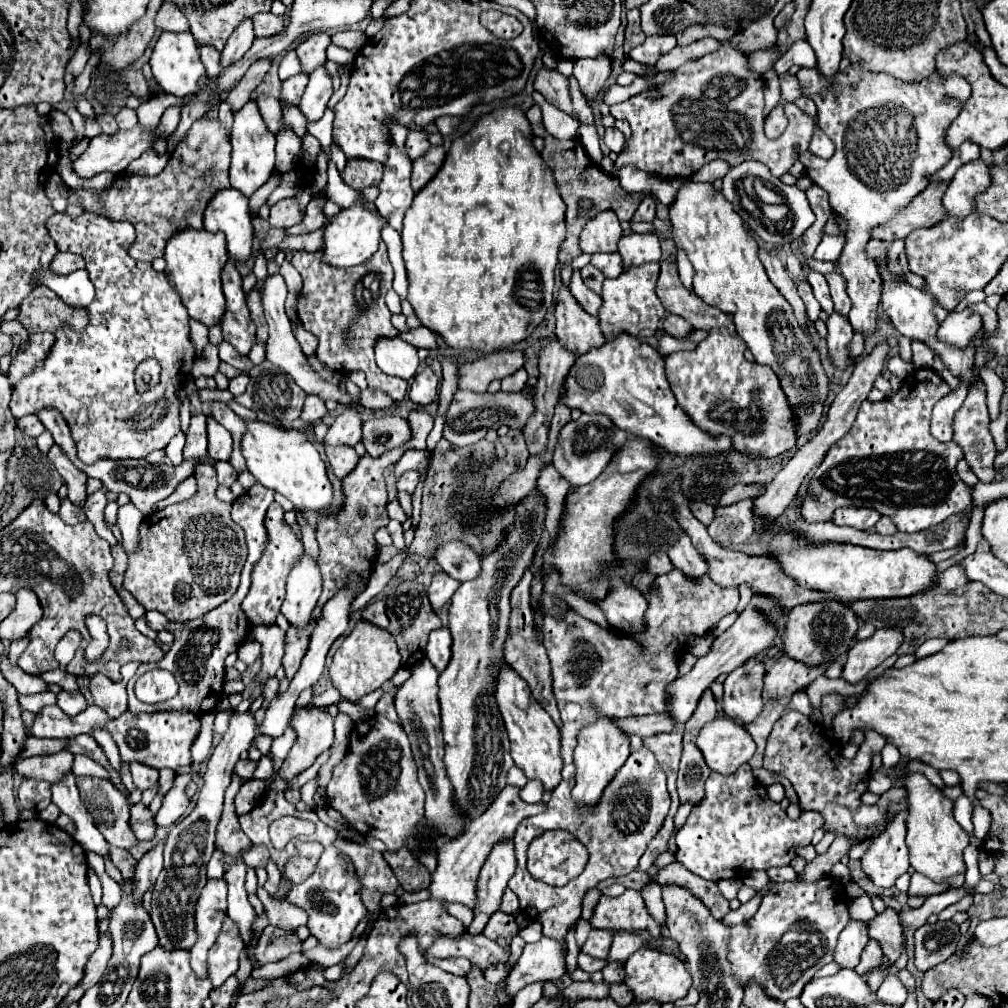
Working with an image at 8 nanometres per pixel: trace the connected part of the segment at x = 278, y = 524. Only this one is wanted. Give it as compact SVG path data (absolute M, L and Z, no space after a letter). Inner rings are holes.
M273 502L269 506L267 518L265 518L265 526L267 526L267 532L269 532L269 542L267 542L267 548L265 548L261 560L253 568L251 590L249 590L247 598L241 604L243 612L247 614L247 618L249 618L249 622L253 626L273 624L275 622L275 618L279 614L279 608L281 608L281 602L285 598L285 580L287 580L287 574L291 572L291 568L295 564L295 558L301 556L301 552L303 552L301 540L285 524L285 520L283 520L283 508L277 502Z

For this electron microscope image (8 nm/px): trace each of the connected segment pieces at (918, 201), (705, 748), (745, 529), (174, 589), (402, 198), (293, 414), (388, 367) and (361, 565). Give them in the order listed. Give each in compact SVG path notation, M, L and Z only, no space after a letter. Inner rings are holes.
M929 182L929 186L891 222L875 228L873 238L893 242L899 238L907 238L913 230L939 224L943 218L947 218L947 210L941 202L947 186L949 182Z
M717 716L701 728L697 748L707 766L719 774L733 774L755 754L755 742L749 732L723 716Z
M753 500L719 506L715 510L715 520L709 524L709 536L721 546L743 544L753 534L753 530Z
M208 464L200 465L195 470L195 478L197 492L189 500L183 500L181 504L169 506L143 518L139 526L139 550L135 554L129 554L129 564L123 578L125 590L129 590L145 610L157 610L165 614L171 622L199 618L213 610L215 606L219 606L221 602L229 600L239 586L239 576L247 558L245 534L231 520L231 504L215 498L217 490L215 468Z
M391 140L387 162L383 164L383 180L379 184L379 196L375 206L381 216L389 220L389 224L401 232L405 210L413 202L413 190L409 184L411 178L411 158L405 148L397 148Z
M267 360L257 364L255 368L251 368L245 394L233 396L235 402L253 410L257 414L257 420L271 422L277 426L289 426L293 420L297 420L301 416L301 408L303 408L305 398L307 398L307 394L303 390L299 390L299 386L295 386L295 380L287 378L287 374L275 376L275 366L271 366Z
M381 338L375 344L375 358L377 366L389 376L409 380L417 374L419 366L417 350L411 344L403 342L401 338Z
M412 410L408 421L412 432L411 439L405 445L383 454L381 458L371 458L369 454L365 454L359 460L357 468L343 482L345 502L339 508L339 512L337 514L319 514L319 522L317 522L319 560L317 562L319 562L321 576L323 576L323 594L319 598L319 606L315 606L315 614L311 616L311 626L315 626L325 602L335 596L335 590L339 590L339 586L347 586L347 574L351 574L351 570L359 570L363 574L363 578L369 578L369 574L377 562L377 542L375 542L373 534L381 526L387 526L387 522L389 522L389 516L385 510L387 486L385 486L383 470L389 464L399 462L401 456L409 449L425 450L425 440L433 428L433 418L421 410Z

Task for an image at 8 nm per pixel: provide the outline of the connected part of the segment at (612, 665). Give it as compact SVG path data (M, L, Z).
M671 570L665 576L657 576L657 590L645 594L649 608L645 616L645 632L639 634L617 634L613 630L603 630L597 624L581 618L575 610L569 610L567 616L555 618L545 616L543 632L545 632L545 648L551 660L553 674L553 692L557 698L557 706L561 710L561 756L565 764L573 762L573 750L577 744L577 732L589 724L597 712L607 714L611 718L627 718L627 716L645 716L663 712L663 690L679 676L677 662L687 642L687 634L705 636L723 616L731 614L737 608L739 592L737 588L721 588L709 576L699 580L687 580L679 570Z

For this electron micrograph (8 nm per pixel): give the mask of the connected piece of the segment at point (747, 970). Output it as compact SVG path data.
M837 880L775 884L765 894L755 916L747 920L747 932L729 936L727 960L731 962L735 982L745 988L749 980L755 980L769 998L779 1002L799 998L813 974L833 960L837 936L847 922L847 896Z

